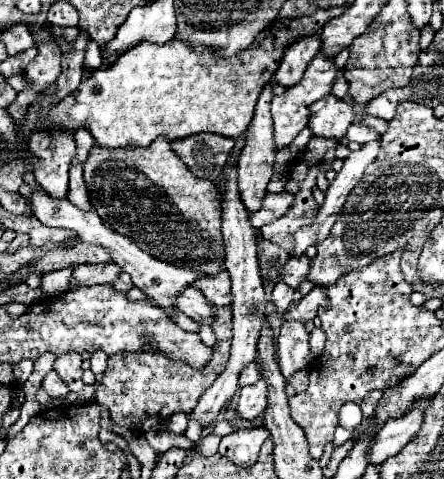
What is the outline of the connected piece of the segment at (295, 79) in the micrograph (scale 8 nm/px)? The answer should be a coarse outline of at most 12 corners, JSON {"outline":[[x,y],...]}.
{"outline":[[319,35],[293,41],[281,57],[275,81],[299,83],[321,49]]}

